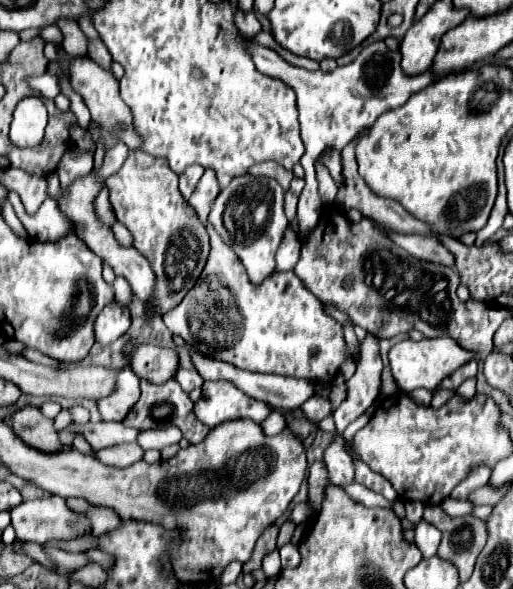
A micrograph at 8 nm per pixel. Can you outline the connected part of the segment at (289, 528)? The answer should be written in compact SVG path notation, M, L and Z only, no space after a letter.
M286 521L281 530L279 530L279 538L277 538L277 548L283 548L285 544L291 542L291 536L293 536L293 530L295 530L295 524L290 521Z

